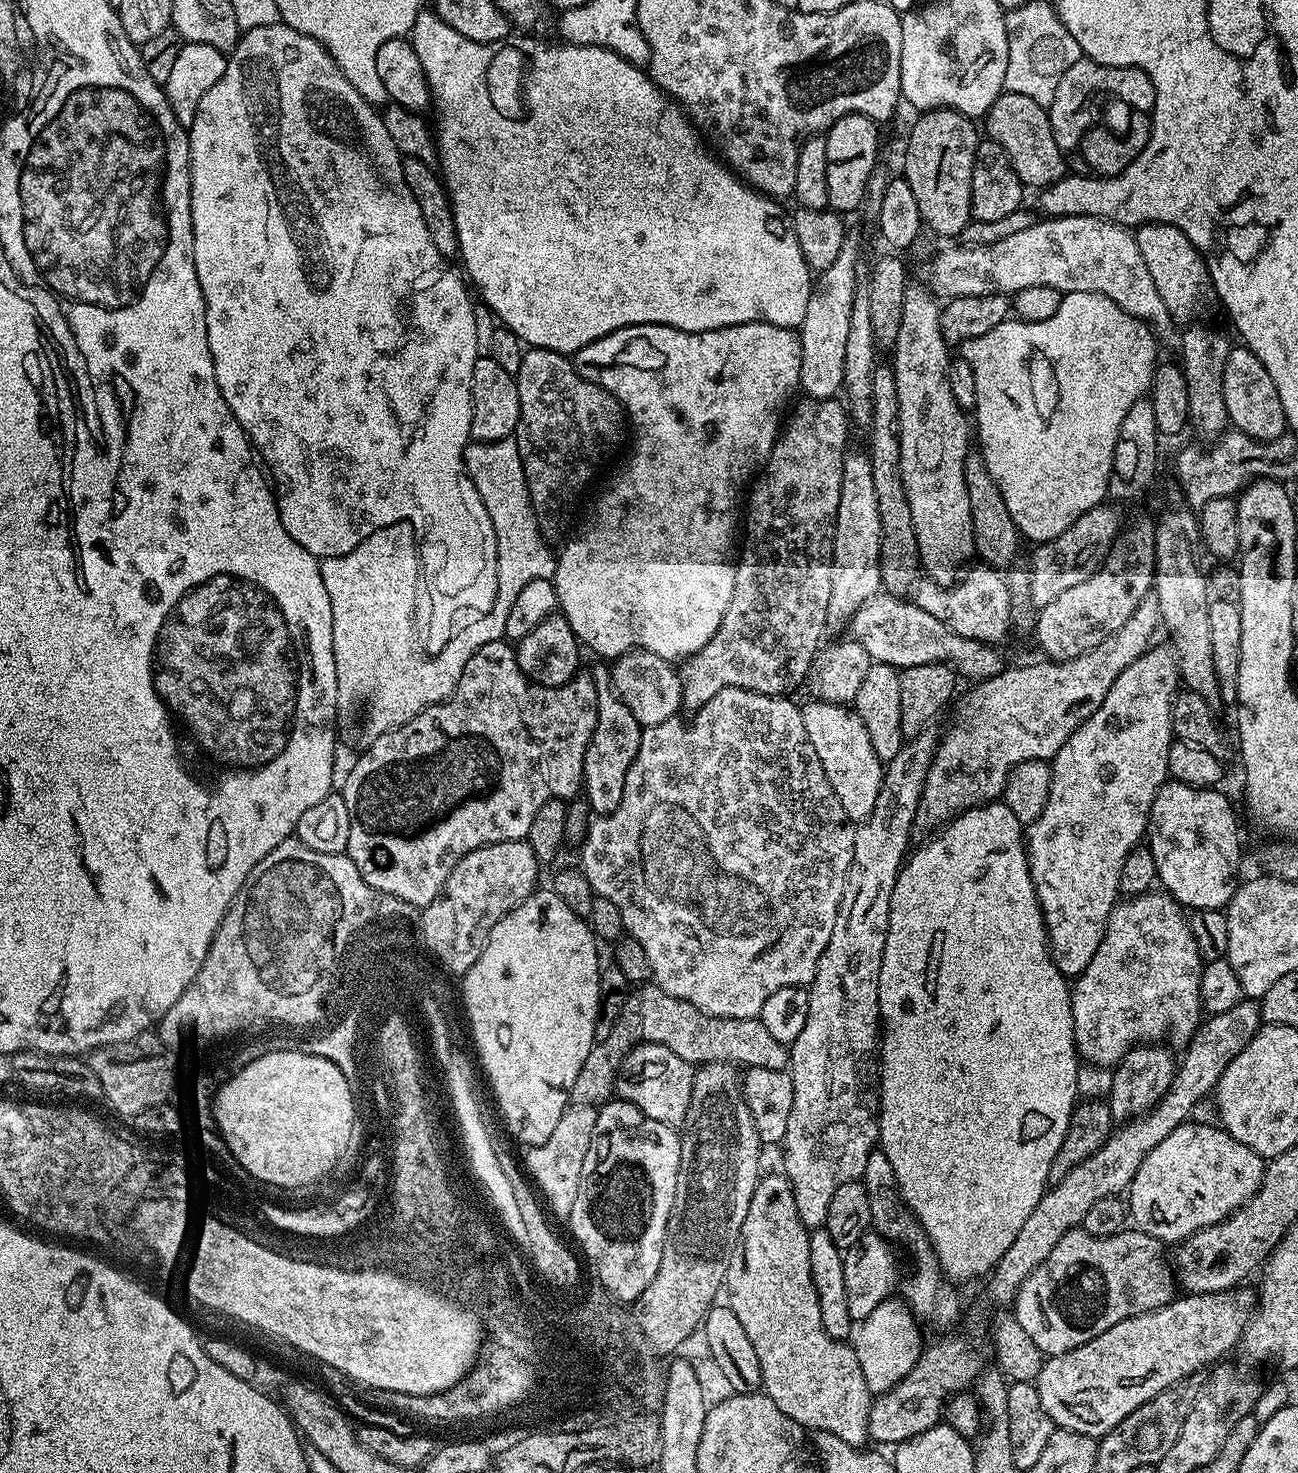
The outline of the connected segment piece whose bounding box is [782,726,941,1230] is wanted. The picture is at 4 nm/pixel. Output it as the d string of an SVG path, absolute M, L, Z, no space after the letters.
M932 726L923 728L917 736L905 739L898 755L887 761L882 790L878 790L878 802L874 802L874 810L870 810L864 821L856 824L854 858L850 862L838 918L834 918L834 931L830 933L830 942L826 942L826 950L822 950L822 958L818 958L816 973L808 988L806 1026L802 1026L802 1034L798 1034L798 1038L790 1045L794 1106L790 1106L790 1119L782 1141L782 1172L792 1183L794 1202L798 1202L798 1214L810 1230L824 1226L826 1210L830 1210L830 1198L834 1198L834 1190L838 1190L842 1182L860 1180L863 1177L866 1162L880 1139L878 1053L882 1047L882 1025L878 1002L878 974L882 970L882 954L888 937L890 898L902 861L909 851L908 839L914 833L916 811L920 805L926 774L936 753L936 745L940 743L941 733L934 729Z

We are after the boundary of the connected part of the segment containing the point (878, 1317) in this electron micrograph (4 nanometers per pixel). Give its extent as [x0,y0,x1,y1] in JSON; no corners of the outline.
[851,1298,922,1394]

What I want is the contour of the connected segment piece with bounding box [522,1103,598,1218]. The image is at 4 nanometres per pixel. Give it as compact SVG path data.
M569 1103L562 1118L558 1118L558 1126L554 1126L550 1138L541 1144L531 1145L524 1158L522 1156L522 1164L531 1183L552 1216L566 1218L574 1210L582 1178L582 1162L586 1162L586 1150L590 1150L590 1142L594 1138L597 1111L595 1104Z

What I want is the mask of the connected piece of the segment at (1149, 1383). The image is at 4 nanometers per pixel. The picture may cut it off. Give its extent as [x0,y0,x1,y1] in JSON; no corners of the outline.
[1034,1286,1258,1438]

